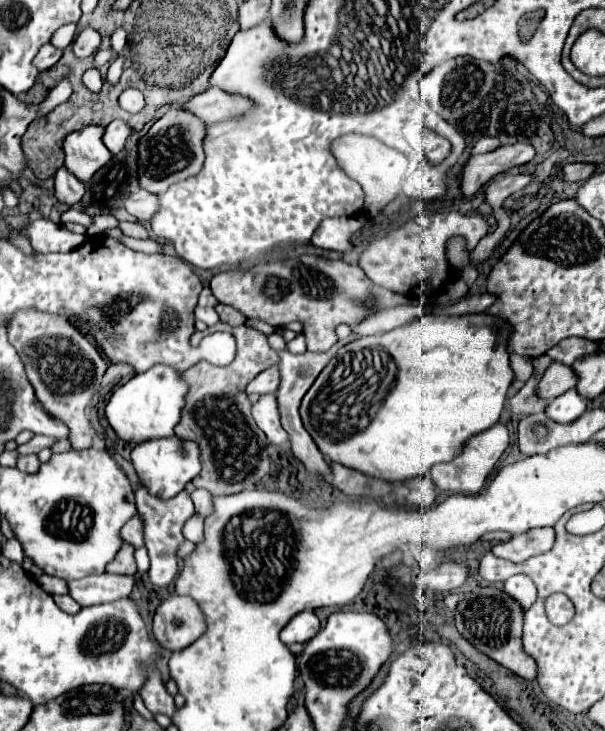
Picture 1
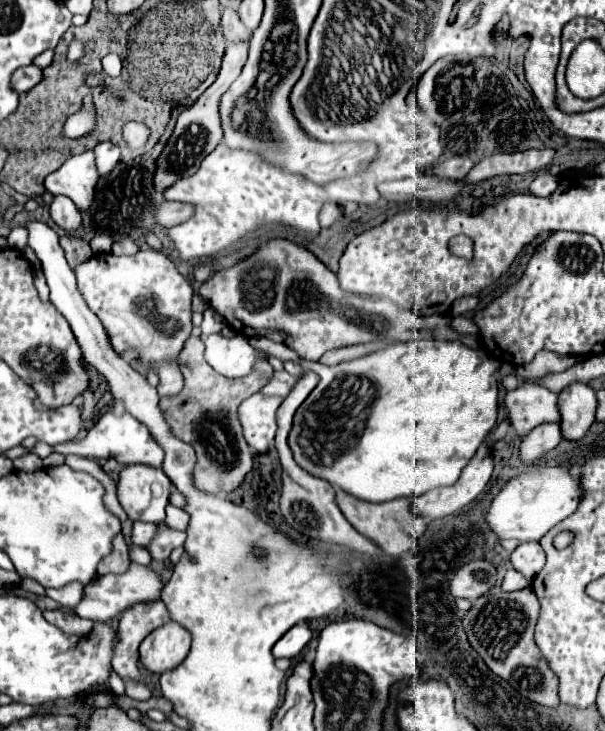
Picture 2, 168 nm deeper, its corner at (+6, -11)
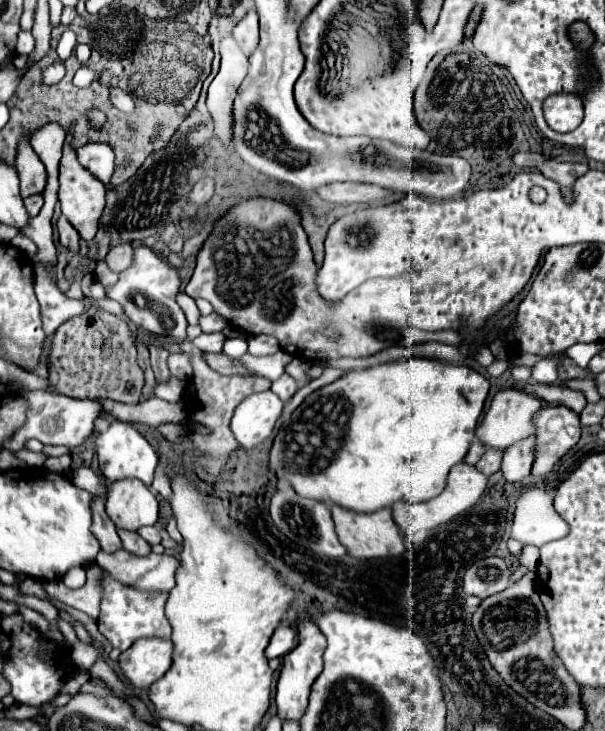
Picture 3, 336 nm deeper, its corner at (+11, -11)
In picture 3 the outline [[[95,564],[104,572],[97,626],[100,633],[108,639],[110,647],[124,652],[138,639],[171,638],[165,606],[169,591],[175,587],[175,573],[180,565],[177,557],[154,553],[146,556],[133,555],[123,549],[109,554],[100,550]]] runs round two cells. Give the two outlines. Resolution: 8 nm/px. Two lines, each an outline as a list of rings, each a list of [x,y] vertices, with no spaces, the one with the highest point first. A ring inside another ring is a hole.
[[[120,549],[113,554],[100,550],[95,564],[123,586],[143,592],[169,592],[175,587],[175,573],[180,562],[168,554],[141,556]]]
[[[103,574],[103,593],[99,617],[97,617],[100,633],[108,639],[110,647],[126,651],[138,639],[171,638],[170,622],[166,618],[165,606],[169,592],[143,592],[133,587],[123,586],[114,580],[111,575]]]

